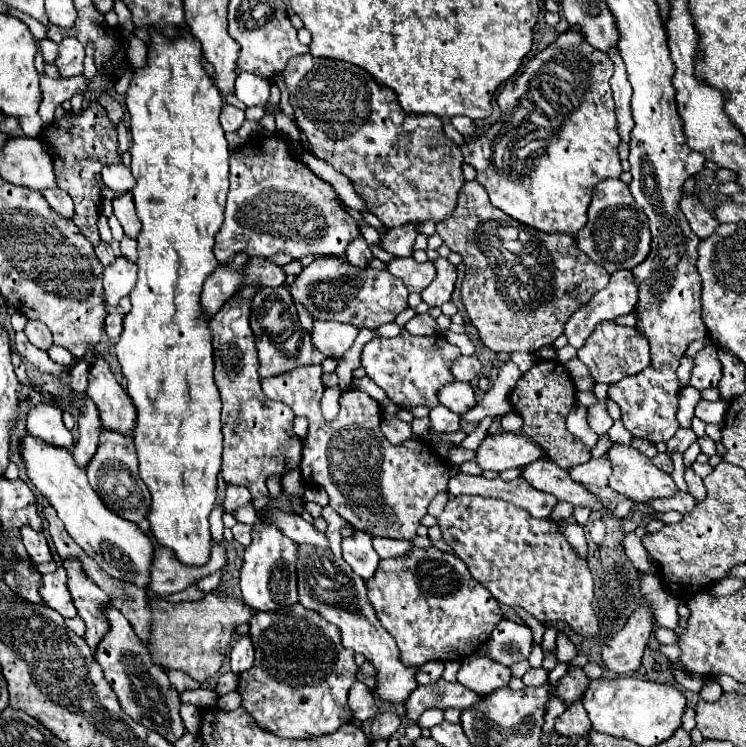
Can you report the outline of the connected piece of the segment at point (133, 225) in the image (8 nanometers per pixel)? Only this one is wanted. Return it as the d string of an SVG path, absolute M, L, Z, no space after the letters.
M126 192L126 194L120 194L114 198L114 214L116 218L120 220L124 232L132 238L136 238L136 234L140 232L142 224L134 212L134 198L132 198L132 192Z

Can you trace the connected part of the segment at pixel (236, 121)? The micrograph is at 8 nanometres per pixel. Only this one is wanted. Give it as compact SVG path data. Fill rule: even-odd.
M224 104L222 108L222 114L220 114L220 124L226 132L234 132L242 126L244 122L244 110L232 106L232 104Z

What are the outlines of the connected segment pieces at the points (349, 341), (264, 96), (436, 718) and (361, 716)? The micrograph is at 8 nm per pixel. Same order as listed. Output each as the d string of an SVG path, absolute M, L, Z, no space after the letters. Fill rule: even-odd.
M314 322L312 344L324 354L332 358L342 358L344 352L354 344L358 336L356 326L340 324L340 322Z
M242 72L236 80L236 98L244 102L246 106L264 106L270 96L270 82L250 74Z
M432 708L432 710L426 710L420 720L418 720L418 726L420 728L432 728L436 724L440 724L444 720L444 712L438 710L438 708Z
M358 680L350 688L350 708L354 712L354 718L360 720L360 722L374 718L374 714L378 712L370 688L366 684L358 682Z

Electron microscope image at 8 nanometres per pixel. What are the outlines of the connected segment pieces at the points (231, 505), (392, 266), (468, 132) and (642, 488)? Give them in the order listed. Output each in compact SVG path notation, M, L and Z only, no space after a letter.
M228 486L226 488L226 494L224 494L222 506L224 506L226 512L234 514L238 508L246 506L250 500L252 498L250 498L250 492L246 488L242 488L242 486Z
M399 257L387 263L388 271L400 278L410 293L421 293L436 277L433 262L418 264L412 257Z
M454 116L454 118L452 118L452 126L454 126L462 136L472 136L474 130L476 130L474 120L470 120L470 118L466 118L466 116Z
M614 444L608 452L608 458L612 462L612 476L610 476L610 488L616 490L618 494L624 494L626 498L640 502L640 504L648 504L656 498L670 498L672 494L676 494L676 484L672 480L670 474L658 470L652 460L648 456L644 456L642 452L638 452L632 446L622 446L622 444Z

